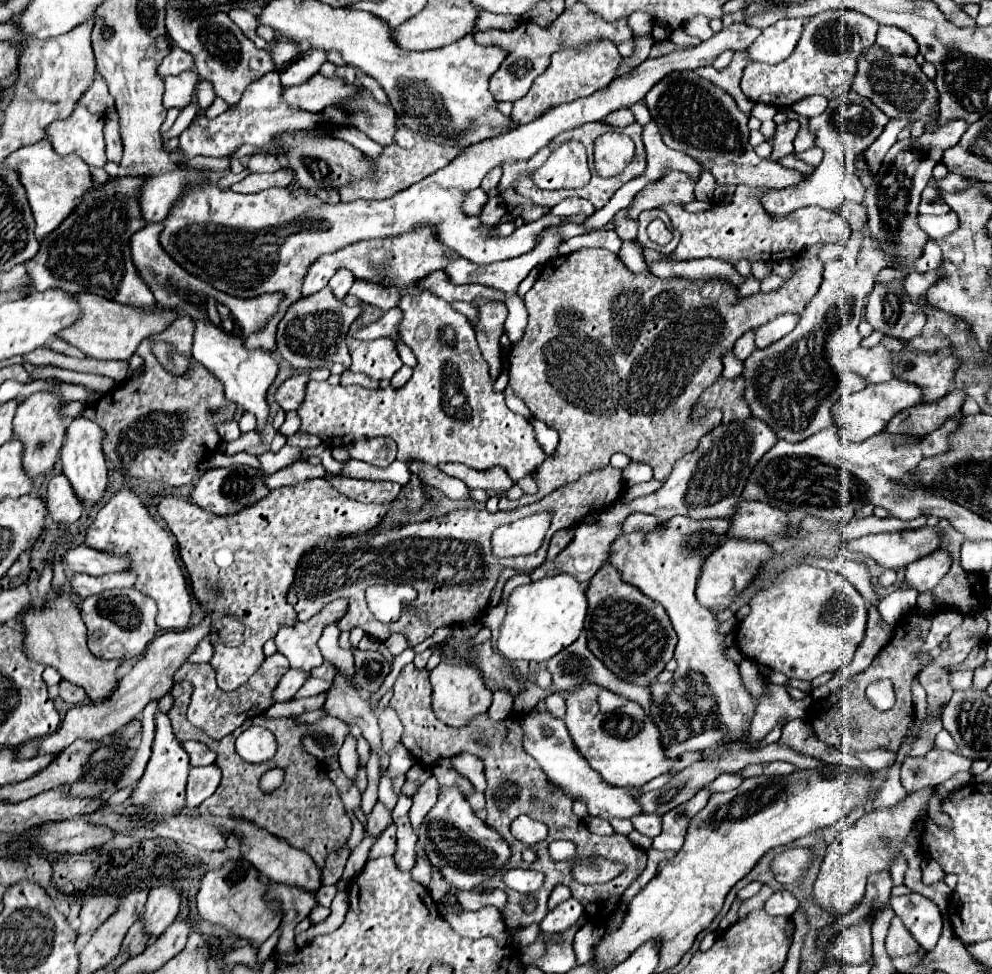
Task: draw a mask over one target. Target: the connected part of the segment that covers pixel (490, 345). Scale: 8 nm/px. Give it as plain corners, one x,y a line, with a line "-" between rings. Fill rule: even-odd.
476,298
474,304
478,306
478,324
476,324
476,340
482,350
484,360
490,366
490,376
496,380
502,372
502,346
500,336
504,328
504,320
508,316
508,308
504,302

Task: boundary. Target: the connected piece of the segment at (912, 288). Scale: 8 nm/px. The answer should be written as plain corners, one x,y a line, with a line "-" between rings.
932,270
932,272
926,272
926,274
920,274
920,272
912,272
904,278
904,284
906,284
906,292
910,292
910,296
914,298
914,302
918,302
924,310
930,312
930,306
926,306
926,290
938,280
938,270

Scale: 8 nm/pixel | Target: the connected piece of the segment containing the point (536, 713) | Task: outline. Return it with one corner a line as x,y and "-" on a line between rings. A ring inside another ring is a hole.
532,708
522,718
522,730
524,730
524,750
540,764
540,768
546,772
548,780
554,784
560,784
564,790
568,790
570,796
580,796
588,806
589,816
598,818
632,818
634,814
640,814
640,806
634,798
626,794
624,788
610,788
602,786
598,782
598,774
586,766
584,758
578,758
578,752
574,752
574,744
570,742
566,724
558,718
554,718
550,712
540,712
538,708

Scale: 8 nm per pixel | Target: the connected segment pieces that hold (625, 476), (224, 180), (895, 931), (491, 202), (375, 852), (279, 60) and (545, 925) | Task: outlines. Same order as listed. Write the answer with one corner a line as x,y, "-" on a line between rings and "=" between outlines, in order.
630,462
624,472
622,472
622,480
626,482
626,486
634,486
634,484
640,484
640,482
646,482
652,478
652,470
650,466
646,464
636,464
636,462
=
247,168
238,174
229,172
218,181
217,186
222,189
229,189
232,184
243,180
248,174
250,174
250,172
=
894,916
886,934
886,952
888,956
906,956
906,954
914,954
918,952
920,946
918,942
914,942
912,934
906,930
906,926
=
500,195
494,198
489,198
483,213
480,215
480,219
487,226
498,224
501,217
507,212
506,207
503,204
503,199
=
392,822
384,831
384,834
376,840
376,844
370,850
370,858
378,856
392,856
396,850
396,825
=
278,42
274,50
270,50
270,54
280,68
284,68
288,62
292,62
292,58
296,58
296,52
292,52
292,42
=
568,898
546,914
546,918
540,922
540,928
542,932
562,932
574,926
582,912
584,912
582,904
576,898

